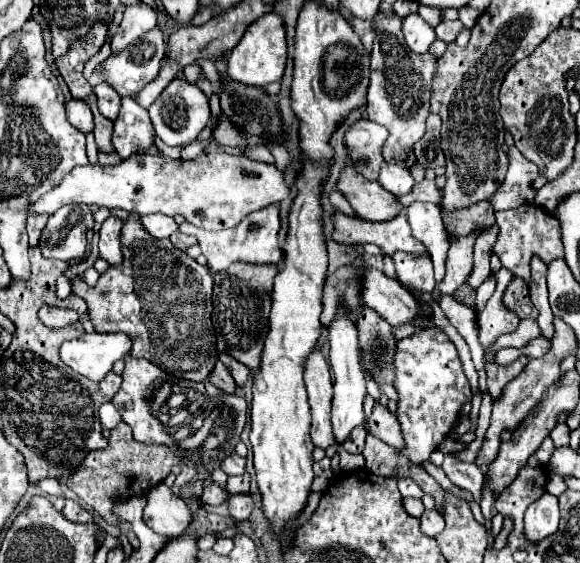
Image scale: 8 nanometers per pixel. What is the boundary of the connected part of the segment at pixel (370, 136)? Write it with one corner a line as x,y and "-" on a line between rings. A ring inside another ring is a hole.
359,119
345,133
345,147
353,161
353,167
369,181
377,181
379,169
385,163
383,159
383,143
387,141
387,129

